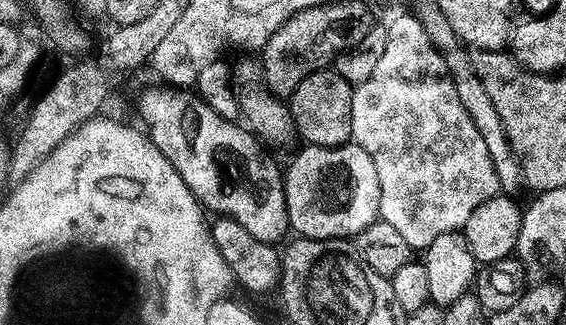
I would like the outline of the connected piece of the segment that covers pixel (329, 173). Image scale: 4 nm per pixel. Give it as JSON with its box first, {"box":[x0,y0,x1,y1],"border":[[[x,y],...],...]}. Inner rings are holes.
{"box":[282,142,381,240],"border":[[[354,142],[346,144],[338,144],[335,148],[322,148],[316,144],[303,146],[303,149],[296,154],[291,160],[291,165],[285,168],[282,173],[283,178],[283,198],[287,205],[287,223],[290,231],[296,237],[304,240],[323,240],[323,232],[341,232],[345,238],[354,238],[361,230],[365,230],[370,224],[374,224],[380,219],[379,203],[381,202],[381,186],[377,182],[377,166],[373,166],[373,158],[369,158],[369,154],[365,154],[365,150],[361,150],[361,146],[357,146]]]}

